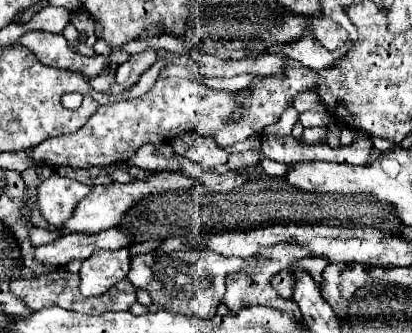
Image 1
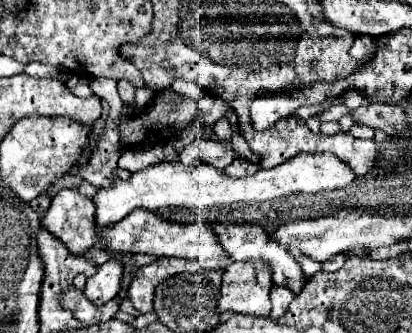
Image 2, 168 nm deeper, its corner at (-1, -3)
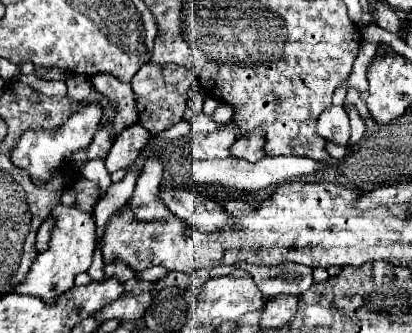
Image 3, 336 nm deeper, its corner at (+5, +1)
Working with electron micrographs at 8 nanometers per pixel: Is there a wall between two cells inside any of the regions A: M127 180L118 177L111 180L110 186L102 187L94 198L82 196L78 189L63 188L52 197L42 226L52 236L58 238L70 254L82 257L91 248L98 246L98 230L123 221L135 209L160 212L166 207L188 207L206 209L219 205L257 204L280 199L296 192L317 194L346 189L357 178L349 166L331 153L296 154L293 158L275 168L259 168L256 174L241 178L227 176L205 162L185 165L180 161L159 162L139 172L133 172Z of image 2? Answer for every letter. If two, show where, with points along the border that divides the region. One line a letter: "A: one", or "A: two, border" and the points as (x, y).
A: two, border (91, 199), (94, 204), (94, 221), (98, 229)

